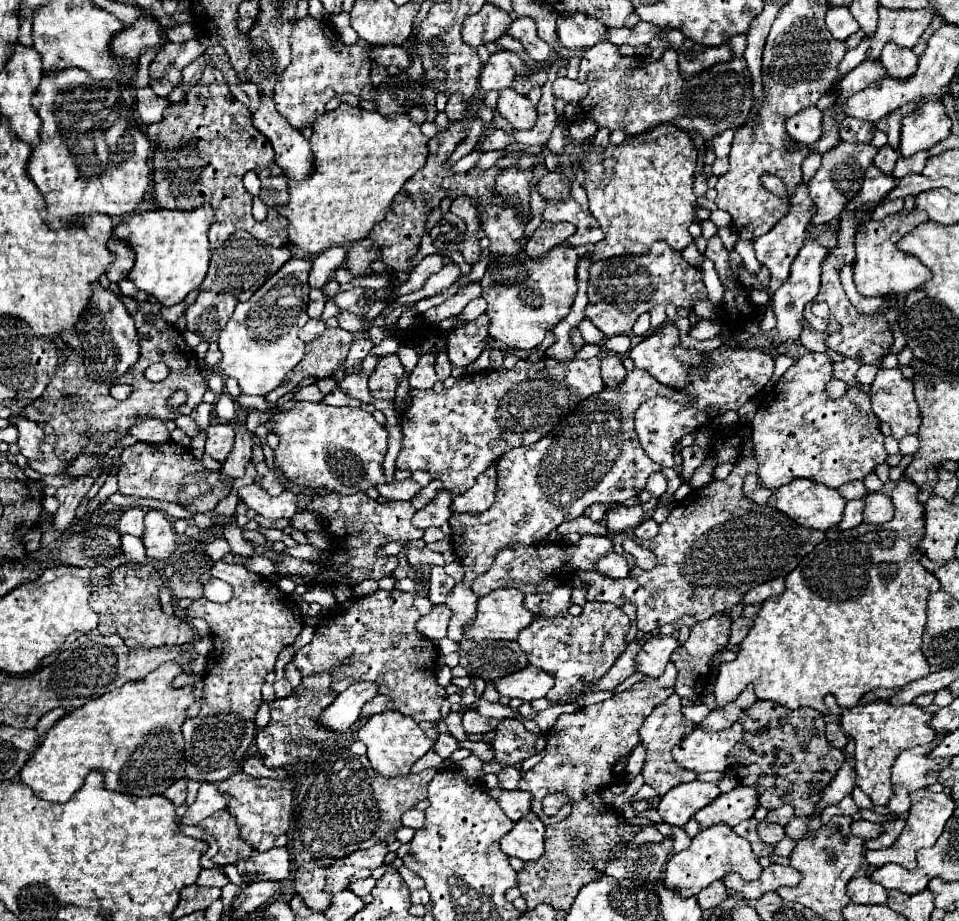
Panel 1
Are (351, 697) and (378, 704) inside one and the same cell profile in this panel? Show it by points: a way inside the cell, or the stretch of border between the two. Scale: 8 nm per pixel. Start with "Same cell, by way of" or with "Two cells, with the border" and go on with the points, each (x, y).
Two cells, with the border (359, 720), (359, 715), (361, 715), (362, 711), (362, 706), (365, 706), (366, 702), (369, 702), (372, 698), (374, 698), (374, 696), (377, 695)

